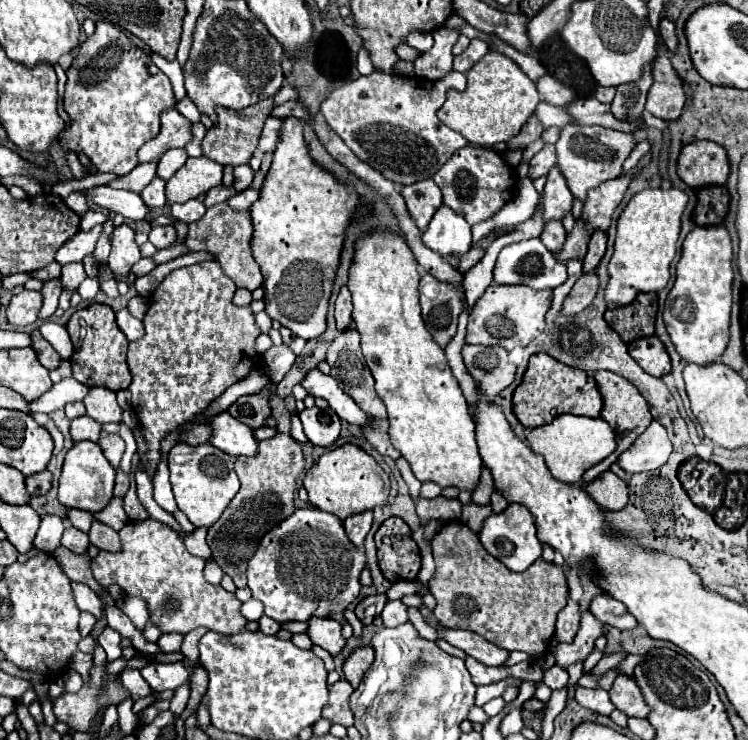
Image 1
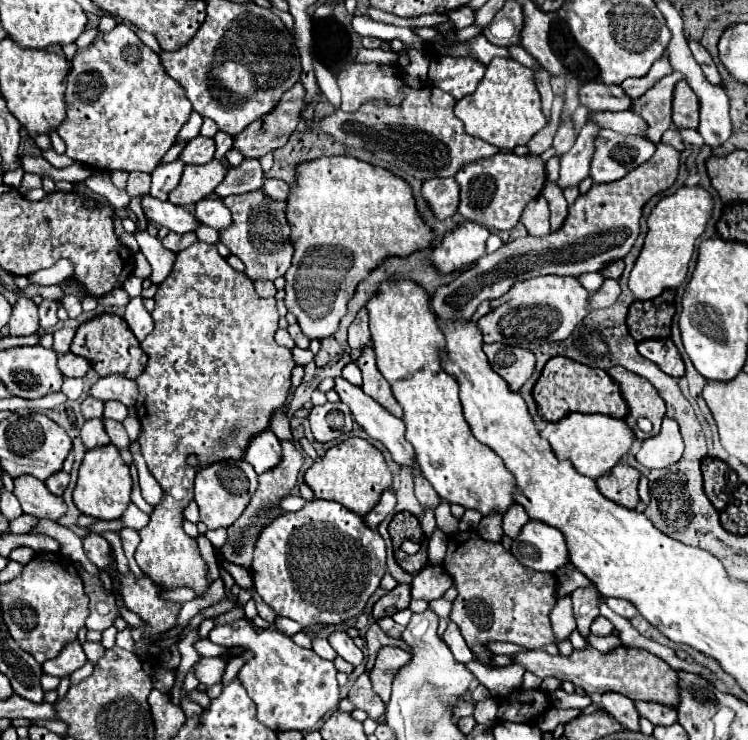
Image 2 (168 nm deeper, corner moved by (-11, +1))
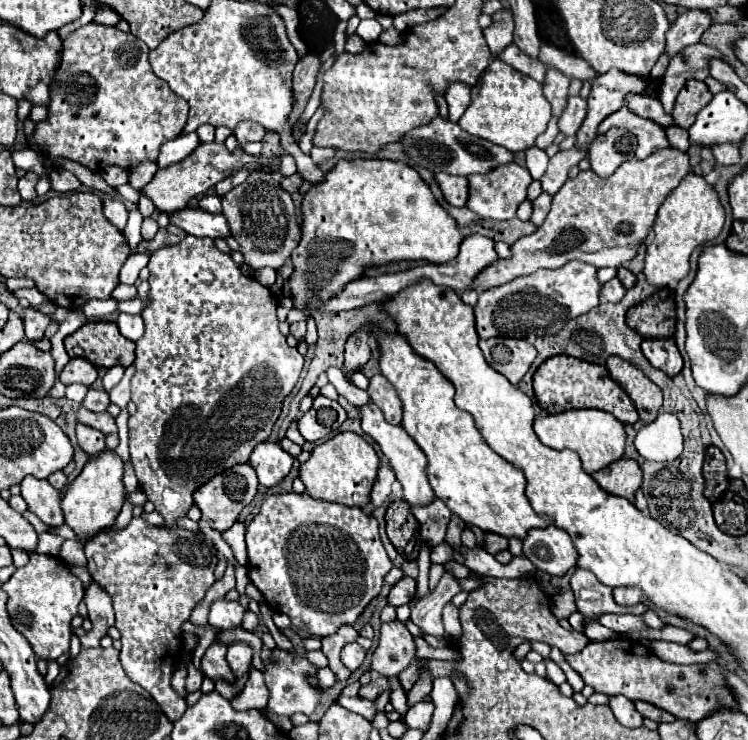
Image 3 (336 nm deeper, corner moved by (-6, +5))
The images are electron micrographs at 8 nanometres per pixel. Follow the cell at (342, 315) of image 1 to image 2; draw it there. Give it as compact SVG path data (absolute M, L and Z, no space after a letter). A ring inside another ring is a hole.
M361 307L355 321L349 327L349 345L355 349L361 349L369 341L371 341L371 337L369 337L369 327L367 327L367 309Z

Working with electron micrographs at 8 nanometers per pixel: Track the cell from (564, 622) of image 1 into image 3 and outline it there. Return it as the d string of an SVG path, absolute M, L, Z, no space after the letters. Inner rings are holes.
M578 567L570 577L570 585L576 595L578 611L582 611L584 617L598 617L602 613L641 615L648 610L643 603L632 607L616 605L616 601L612 599L612 587L600 583L588 569Z

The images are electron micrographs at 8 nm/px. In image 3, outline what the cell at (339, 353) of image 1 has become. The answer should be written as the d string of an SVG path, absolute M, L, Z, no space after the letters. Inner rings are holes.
M374 375L370 379L368 393L372 397L372 403L376 403L380 407L380 411L384 413L384 419L388 423L392 423L392 425L402 423L402 401L400 401L398 393L394 391L394 385L384 375Z

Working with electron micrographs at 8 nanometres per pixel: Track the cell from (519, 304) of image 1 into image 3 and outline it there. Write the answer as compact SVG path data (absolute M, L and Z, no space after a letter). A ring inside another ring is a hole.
M570 261L560 269L538 269L532 275L486 289L480 293L478 303L474 305L476 333L480 339L516 337L530 341L534 341L538 335L554 335L570 319L598 307L602 285L596 273L598 267L590 263Z

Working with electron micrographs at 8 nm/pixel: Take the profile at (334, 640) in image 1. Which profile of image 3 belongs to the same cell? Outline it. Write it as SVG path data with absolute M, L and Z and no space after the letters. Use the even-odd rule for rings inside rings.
M348 643L344 649L342 649L342 661L344 665L350 669L350 671L356 671L362 661L366 657L366 651L358 645L358 643Z

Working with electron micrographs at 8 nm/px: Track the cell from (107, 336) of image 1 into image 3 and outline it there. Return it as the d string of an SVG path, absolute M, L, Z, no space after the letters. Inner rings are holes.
M90 321L90 323L82 325L76 333L72 333L64 339L64 347L70 357L84 357L92 365L106 367L106 369L114 367L116 363L120 363L122 367L130 367L134 363L134 349L136 349L136 345L132 341L128 341L126 337L120 335L116 323L102 323L102 321Z

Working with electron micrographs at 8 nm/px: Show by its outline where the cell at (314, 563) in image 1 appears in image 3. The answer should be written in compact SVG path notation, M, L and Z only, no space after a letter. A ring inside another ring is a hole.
M278 493L278 495L270 495L264 499L262 507L260 507L260 513L254 515L254 519L250 521L250 525L246 527L246 545L248 545L248 557L250 557L250 563L248 563L248 573L250 573L250 581L260 589L260 593L264 595L268 607L272 611L278 611L278 613L286 613L292 621L292 625L298 629L298 631L304 631L306 635L314 635L314 637L328 637L328 635L334 635L342 625L352 625L356 623L356 619L364 613L366 605L380 595L382 591L382 585L384 585L384 577L388 575L388 571L392 569L392 561L390 557L386 555L384 551L384 545L380 541L380 535L378 535L378 521L364 513L360 507L348 507L348 505L340 505L340 503L326 503L326 501L316 501L312 499L308 493Z

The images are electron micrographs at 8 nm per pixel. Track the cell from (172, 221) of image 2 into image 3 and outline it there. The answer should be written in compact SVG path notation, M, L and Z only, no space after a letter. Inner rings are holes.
M182 209L176 213L170 213L170 223L194 237L226 239L232 235L224 215L214 215L202 209Z

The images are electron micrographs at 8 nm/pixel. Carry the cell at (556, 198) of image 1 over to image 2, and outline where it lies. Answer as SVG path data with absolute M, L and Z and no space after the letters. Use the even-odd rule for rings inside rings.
M587 121L587 125L577 135L577 141L571 147L571 151L567 151L561 157L561 171L559 171L559 181L557 181L561 189L577 187L589 175L589 163L593 155L593 137L597 133L599 133L599 127Z

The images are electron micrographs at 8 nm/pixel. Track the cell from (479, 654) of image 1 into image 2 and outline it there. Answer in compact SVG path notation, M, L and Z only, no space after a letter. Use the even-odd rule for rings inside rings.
M587 647L583 651L573 651L571 657L551 657L543 649L539 651L519 651L511 655L513 663L525 667L525 671L535 673L537 677L559 677L561 681L569 679L577 687L583 687L589 695L593 693L607 693L615 691L621 695L627 695L629 699L647 699L657 701L663 705L675 707L677 703L677 675L675 671L659 657L631 647L617 647L611 653L601 653L593 647Z

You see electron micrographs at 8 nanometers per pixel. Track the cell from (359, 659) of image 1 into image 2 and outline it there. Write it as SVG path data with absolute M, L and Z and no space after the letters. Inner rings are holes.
M383 647L377 653L375 665L369 671L369 679L373 685L373 691L387 701L387 695L391 695L391 679L397 671L397 667L401 667L403 663L407 663L407 651L403 649L395 649L395 647Z

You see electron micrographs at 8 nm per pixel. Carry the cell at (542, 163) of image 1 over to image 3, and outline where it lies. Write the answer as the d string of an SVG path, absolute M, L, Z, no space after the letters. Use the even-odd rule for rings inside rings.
M580 95L570 97L570 99L568 99L568 105L566 105L566 111L564 111L562 117L558 119L560 131L562 131L564 135L576 135L576 131L580 129L580 125L582 125L584 119L586 119L586 113L588 113L586 99L582 99Z

